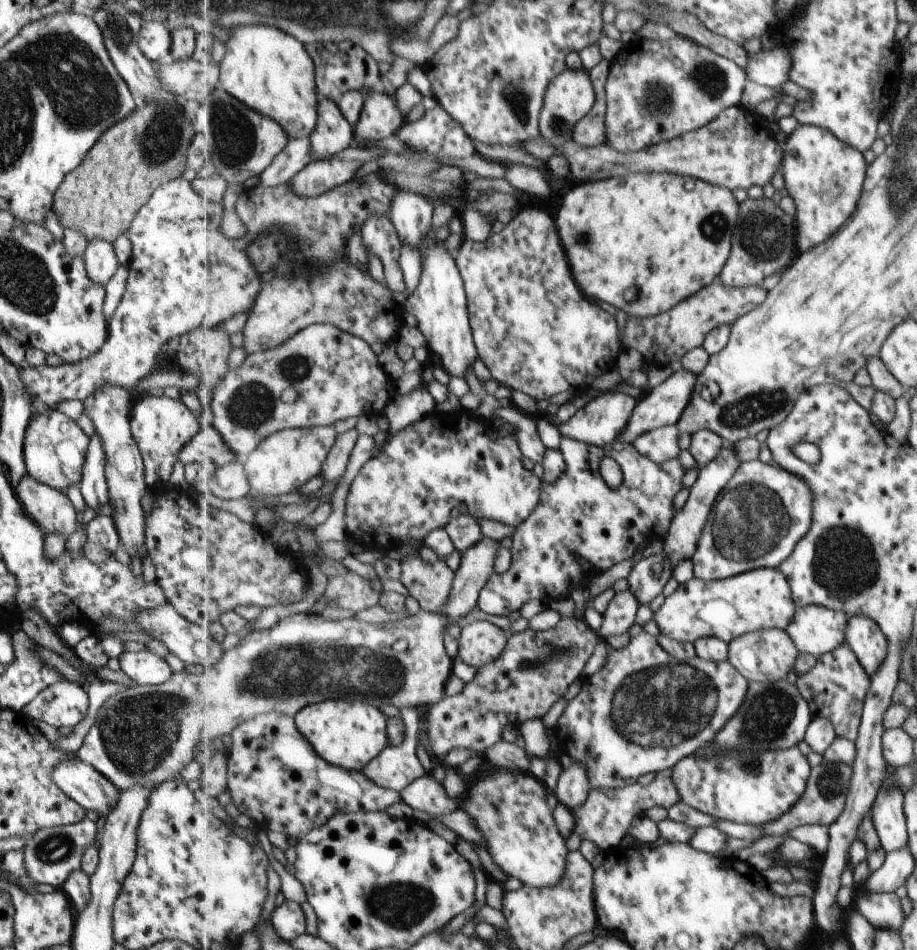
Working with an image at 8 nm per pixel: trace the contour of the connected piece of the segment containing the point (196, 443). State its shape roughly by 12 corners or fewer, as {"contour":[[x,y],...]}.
{"contour":[[206,424],[177,455],[187,463],[222,467],[243,461],[215,427]]}

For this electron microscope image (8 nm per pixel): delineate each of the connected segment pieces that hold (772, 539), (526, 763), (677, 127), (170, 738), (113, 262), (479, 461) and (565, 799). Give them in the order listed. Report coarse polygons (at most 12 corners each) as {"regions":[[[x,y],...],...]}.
{"regions":[[[740,463],[693,576],[780,566],[811,530],[811,486]],[[501,740],[485,752],[495,768],[533,775],[532,755]],[[696,40],[611,63],[608,144],[631,154],[739,107],[747,74]],[[502,548],[461,553],[446,614],[296,613],[211,667],[129,685],[76,750],[119,792],[198,743],[328,700],[446,696],[443,634]],[[87,242],[82,252],[86,277],[100,287],[119,265],[112,244]],[[434,413],[351,482],[349,538],[396,549],[465,504],[518,527],[543,478],[513,428]],[[586,766],[560,769],[555,790],[559,803],[577,809],[592,784]]]}

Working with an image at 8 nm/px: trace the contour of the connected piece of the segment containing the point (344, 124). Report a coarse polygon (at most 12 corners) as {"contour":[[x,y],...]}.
{"contour":[[321,96],[310,136],[313,162],[354,146],[354,126]]}

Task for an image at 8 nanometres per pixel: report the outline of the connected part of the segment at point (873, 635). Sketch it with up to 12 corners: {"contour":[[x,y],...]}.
{"contour":[[865,615],[850,616],[846,644],[869,675],[888,655],[887,638]]}

